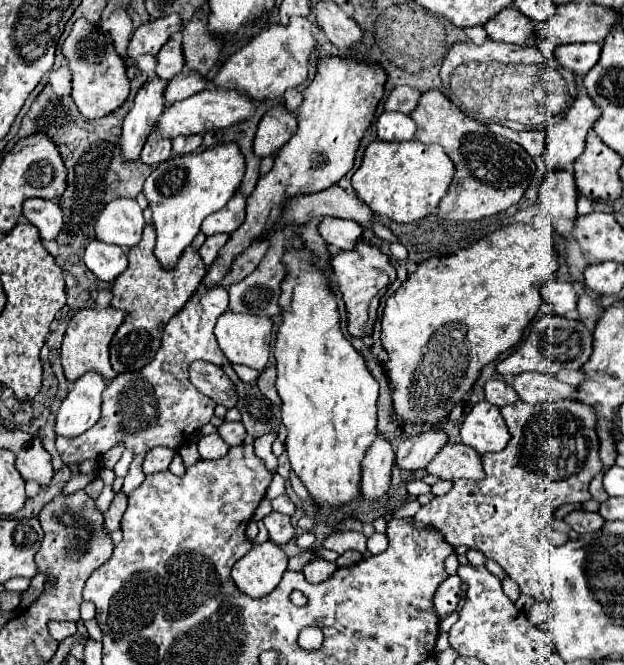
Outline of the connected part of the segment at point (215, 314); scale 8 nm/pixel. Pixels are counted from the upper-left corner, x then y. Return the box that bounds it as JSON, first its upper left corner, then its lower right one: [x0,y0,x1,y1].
[56,288,228,494]

